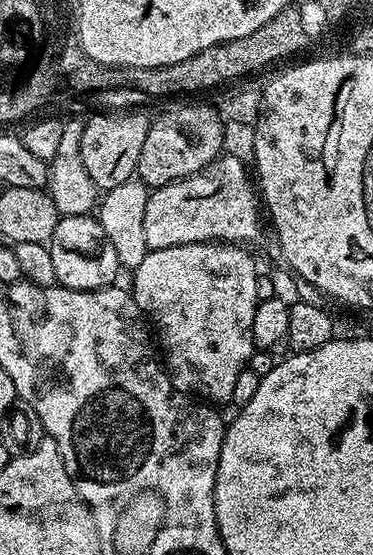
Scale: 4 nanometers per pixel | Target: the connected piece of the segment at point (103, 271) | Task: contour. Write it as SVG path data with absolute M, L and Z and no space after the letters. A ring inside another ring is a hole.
M60 216L49 248L53 255L56 282L64 285L66 289L105 289L121 273L117 251L113 251L113 243L109 243L105 227L101 227L101 223L94 216Z

